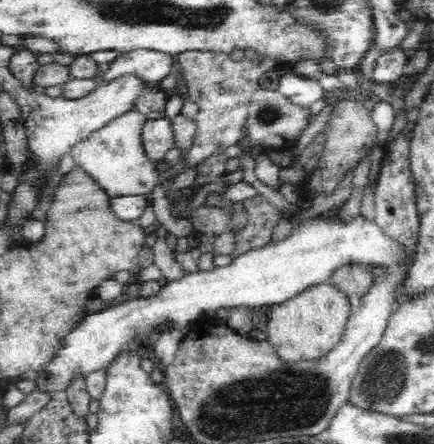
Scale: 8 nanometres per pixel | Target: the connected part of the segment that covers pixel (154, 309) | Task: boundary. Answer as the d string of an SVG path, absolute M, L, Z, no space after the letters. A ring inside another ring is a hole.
M359 214L358 217L354 217L352 221L346 221L346 223L340 223L338 219L308 219L288 239L272 243L272 245L264 245L262 248L254 248L250 252L234 258L232 263L226 267L214 267L212 270L197 273L188 272L181 279L168 281L153 297L142 298L138 295L120 305L110 307L105 305L105 308L97 313L86 313L82 321L63 337L63 345L54 354L52 361L44 365L43 370L35 379L35 389L49 391L54 397L63 396L77 376L88 376L98 370L108 369L113 359L126 349L126 346L135 337L144 339L146 335L157 331L164 321L174 321L182 330L186 330L200 319L199 316L203 312L216 311L221 308L248 307L251 309L263 305L272 306L285 303L298 297L310 285L326 282L341 266L363 264L371 268L386 269L388 265L396 265L396 263L408 259L403 251L399 243L387 237L376 222L366 219L364 215Z

